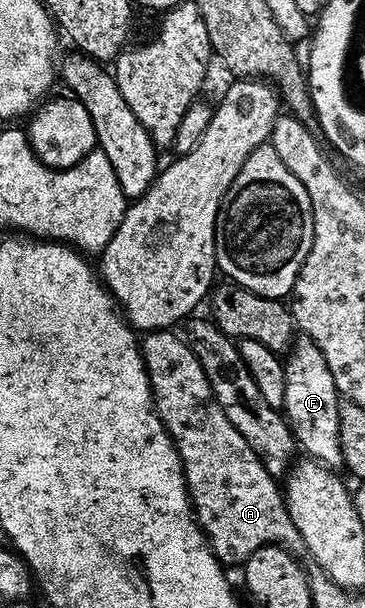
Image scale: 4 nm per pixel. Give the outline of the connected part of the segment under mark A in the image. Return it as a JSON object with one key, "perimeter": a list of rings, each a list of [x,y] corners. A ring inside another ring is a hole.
{"perimeter":[[[152,330],[141,341],[143,362],[147,364],[147,377],[151,380],[151,395],[155,399],[155,411],[167,433],[175,442],[175,449],[183,461],[183,478],[187,480],[187,494],[191,497],[191,508],[199,528],[207,534],[211,551],[224,566],[238,566],[246,561],[257,547],[281,545],[290,553],[299,555],[304,552],[301,531],[293,523],[287,510],[284,490],[280,482],[265,471],[261,459],[245,443],[244,437],[225,419],[225,411],[217,407],[217,399],[209,387],[209,379],[205,379],[205,371],[201,371],[201,363],[197,363],[197,355],[189,345],[172,330]]]}

